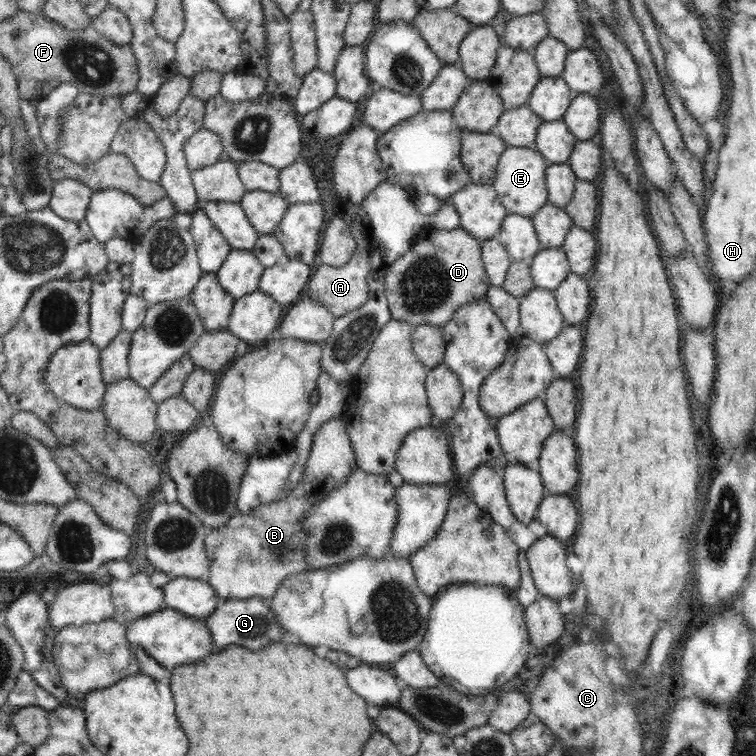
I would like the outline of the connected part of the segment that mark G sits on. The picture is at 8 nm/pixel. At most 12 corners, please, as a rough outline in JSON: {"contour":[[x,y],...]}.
{"contour":[[225,599],[204,622],[216,650],[285,633],[268,600]]}

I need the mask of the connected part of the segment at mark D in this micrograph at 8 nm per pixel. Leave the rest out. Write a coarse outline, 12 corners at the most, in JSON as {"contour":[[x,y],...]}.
{"contour":[[422,228],[390,265],[391,317],[441,328],[489,286],[481,242]]}

